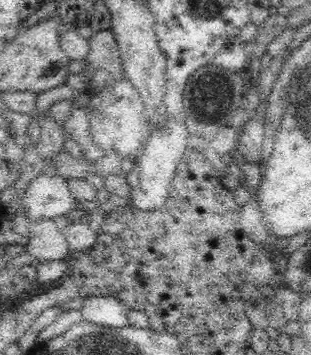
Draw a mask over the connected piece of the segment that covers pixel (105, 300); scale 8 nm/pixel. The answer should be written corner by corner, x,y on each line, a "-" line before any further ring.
85,297
80,308
84,321
112,328
128,326
128,312
129,309
114,297

